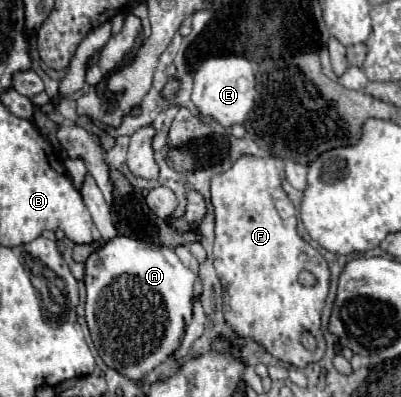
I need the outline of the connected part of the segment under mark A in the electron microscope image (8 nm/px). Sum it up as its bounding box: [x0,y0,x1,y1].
[85,235,197,379]

